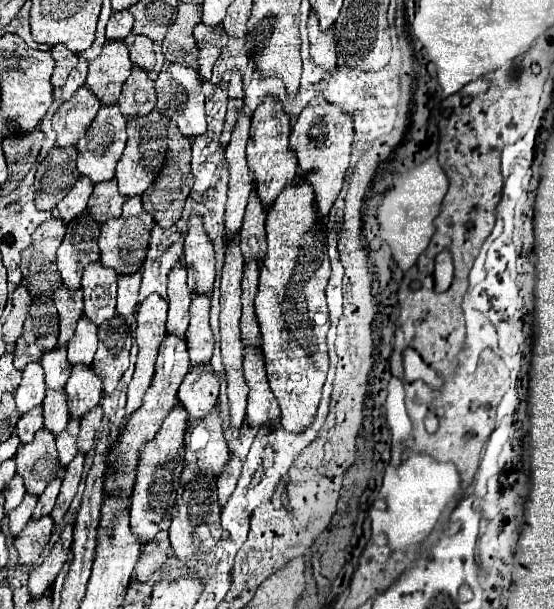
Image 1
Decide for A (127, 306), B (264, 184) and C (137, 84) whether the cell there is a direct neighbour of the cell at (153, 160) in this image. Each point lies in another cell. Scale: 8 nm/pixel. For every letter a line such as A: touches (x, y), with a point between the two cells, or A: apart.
A: apart
B: apart
C: touches (139, 116)

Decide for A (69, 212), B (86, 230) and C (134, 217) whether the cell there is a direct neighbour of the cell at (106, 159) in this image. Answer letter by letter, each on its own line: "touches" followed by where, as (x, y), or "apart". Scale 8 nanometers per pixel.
A: touches (88, 179)
B: apart
C: apart

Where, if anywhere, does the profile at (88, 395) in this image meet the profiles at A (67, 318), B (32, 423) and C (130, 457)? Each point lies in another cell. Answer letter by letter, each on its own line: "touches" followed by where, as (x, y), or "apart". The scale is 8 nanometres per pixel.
A: apart
B: apart
C: apart

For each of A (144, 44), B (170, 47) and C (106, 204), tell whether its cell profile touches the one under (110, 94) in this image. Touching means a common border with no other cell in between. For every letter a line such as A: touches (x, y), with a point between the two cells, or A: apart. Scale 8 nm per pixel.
A: touches (128, 52)
B: apart
C: apart

